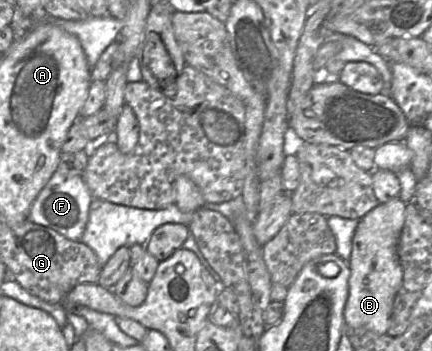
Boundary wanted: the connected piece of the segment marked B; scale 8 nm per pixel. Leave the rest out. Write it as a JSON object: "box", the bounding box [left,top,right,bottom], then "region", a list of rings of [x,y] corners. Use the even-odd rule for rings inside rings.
{"box":[344,197,406,334],"region":[[[399,197],[379,203],[359,220],[352,240],[348,298],[344,308],[345,328],[370,330],[386,334],[393,312],[395,296],[403,281],[403,269],[397,254],[397,244],[406,218],[406,202]]]}

